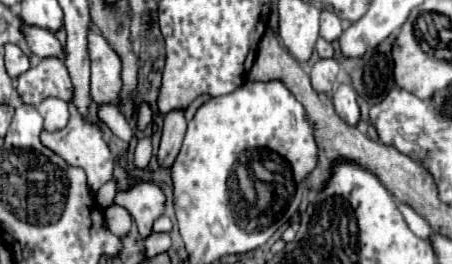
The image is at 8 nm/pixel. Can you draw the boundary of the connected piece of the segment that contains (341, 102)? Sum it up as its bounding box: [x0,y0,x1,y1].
[333,84,361,126]

